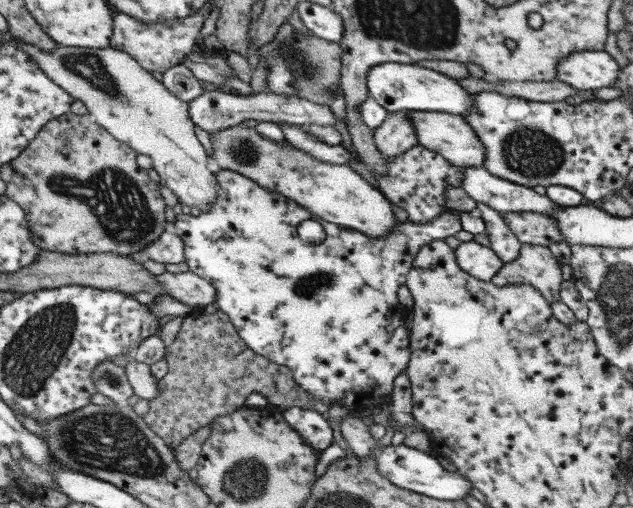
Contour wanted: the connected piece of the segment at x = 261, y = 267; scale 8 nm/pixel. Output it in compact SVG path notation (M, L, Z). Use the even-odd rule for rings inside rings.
M221 169L215 175L218 199L211 206L211 209L205 213L201 212L199 217L183 213L175 216L174 233L183 240L184 262L189 266L189 272L213 285L215 292L217 292L217 295L215 295L217 307L221 312L227 314L239 338L247 347L255 353L266 357L271 363L290 369L294 373L295 381L301 386L301 389L311 394L315 400L321 400L327 406L330 406L330 404L342 406L349 410L350 413L365 411L373 406L389 406L392 401L395 378L402 371L407 371L411 353L409 349L410 332L407 323L405 323L408 310L399 302L397 292L401 285L405 284L406 276L413 265L413 258L422 245L430 244L431 241L435 240L444 240L446 237L450 235L455 236L461 231L461 220L458 219L457 213L445 211L445 213L438 215L435 219L422 224L412 221L397 224L394 230L385 237L374 238L356 229L345 228L344 225L332 224L320 219L309 212L308 209L288 199L288 197L275 192L271 193L255 183L255 181L251 181L248 177L243 177L236 171ZM308 219L319 222L325 230L326 238L317 245L308 244L297 233L299 224Z

